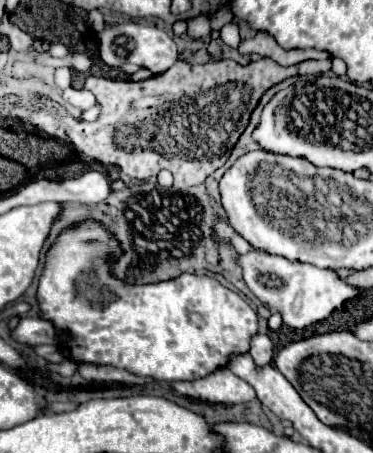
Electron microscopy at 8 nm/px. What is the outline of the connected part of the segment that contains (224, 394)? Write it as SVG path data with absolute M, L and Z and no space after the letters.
M219 368L213 374L199 380L171 382L169 386L183 396L207 402L221 402L221 404L241 404L241 402L251 402L255 398L253 386L231 374L227 368Z

